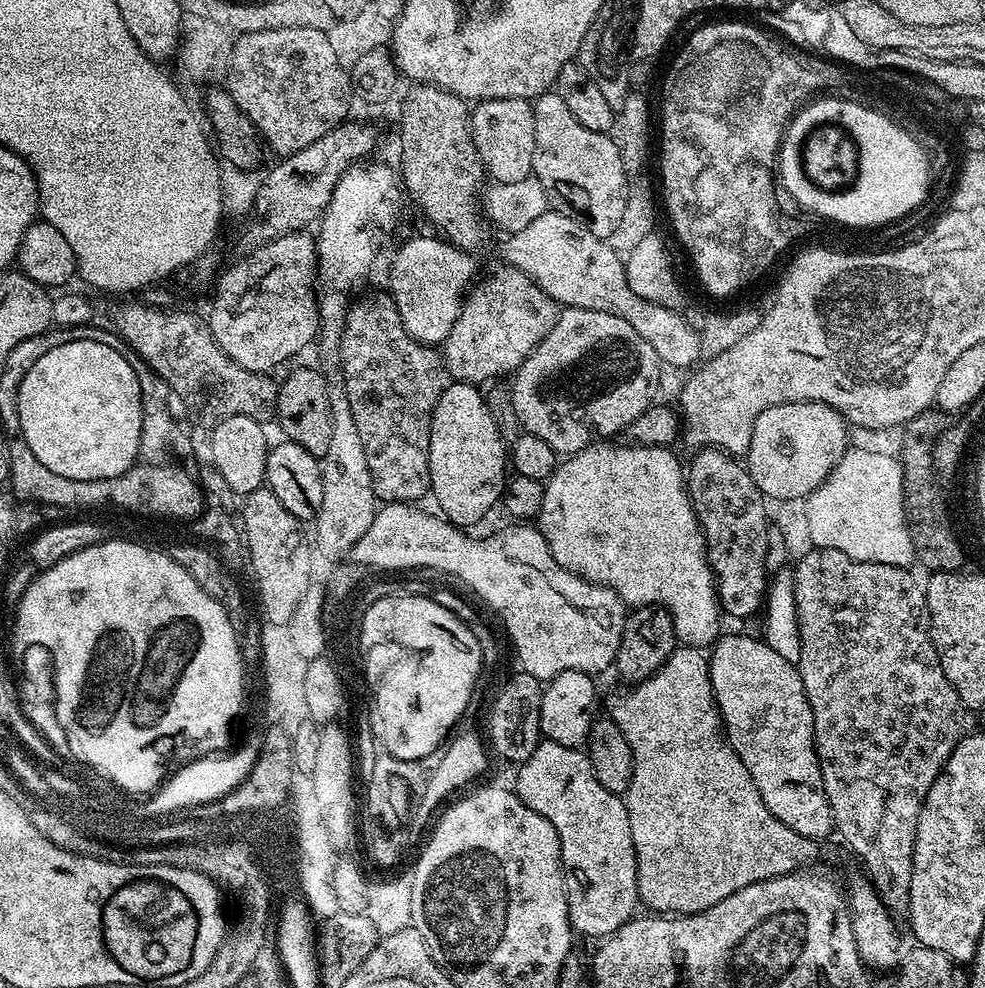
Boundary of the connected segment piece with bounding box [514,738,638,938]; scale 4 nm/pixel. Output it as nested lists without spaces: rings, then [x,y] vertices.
[[[547,738],[519,765],[514,791],[520,801],[530,810],[542,814],[554,830],[558,830],[558,842],[564,867],[564,885],[568,887],[568,917],[573,933],[584,936],[607,938],[633,919],[638,908],[638,886],[636,885],[636,851],[634,838],[630,838],[628,807],[621,797],[616,796],[594,774],[588,761],[587,751],[562,746]]]

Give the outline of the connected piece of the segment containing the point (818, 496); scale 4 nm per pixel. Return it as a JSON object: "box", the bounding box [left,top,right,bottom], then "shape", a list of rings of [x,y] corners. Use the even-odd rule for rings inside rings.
{"box":[803,447,917,568],"shape":[[[849,447],[834,470],[803,501],[804,520],[808,523],[808,536],[818,548],[842,550],[858,562],[878,562],[886,566],[908,568],[917,559],[915,542],[908,528],[904,502],[904,467],[897,458],[886,458],[861,448]]]}

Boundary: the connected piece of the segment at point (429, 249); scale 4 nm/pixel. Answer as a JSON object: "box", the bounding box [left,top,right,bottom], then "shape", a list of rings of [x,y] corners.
{"box":[388,236,476,345],"shape":[[[416,236],[396,252],[388,274],[388,294],[395,302],[403,325],[422,344],[441,345],[453,329],[460,313],[467,286],[476,278],[475,253],[454,247],[447,240],[433,236]]]}

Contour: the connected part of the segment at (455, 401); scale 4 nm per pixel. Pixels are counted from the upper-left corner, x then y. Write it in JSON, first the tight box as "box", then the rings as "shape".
{"box":[430,383,509,530],"shape":[[[449,383],[434,406],[430,426],[430,482],[432,483],[430,496],[431,499],[436,499],[435,507],[439,515],[465,530],[479,525],[483,515],[492,506],[501,503],[506,483],[504,467],[507,469],[509,464],[506,442],[498,434],[494,418],[490,418],[485,393],[475,384]]]}

